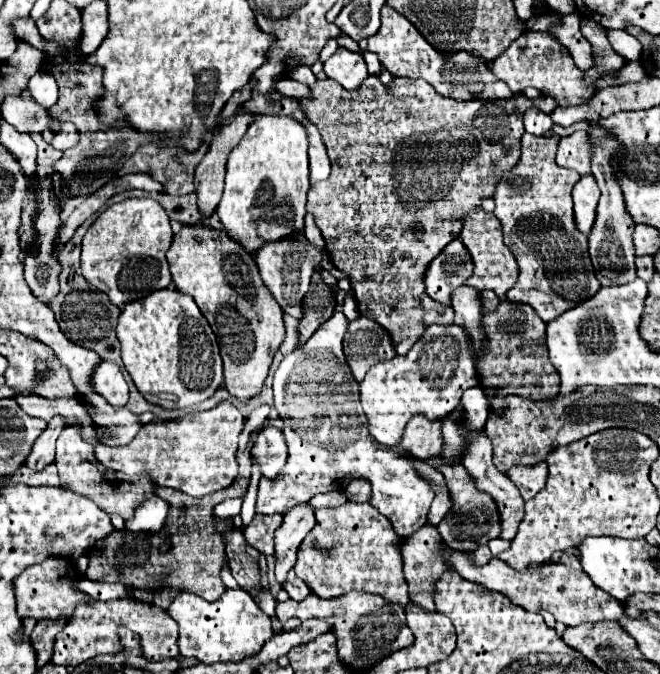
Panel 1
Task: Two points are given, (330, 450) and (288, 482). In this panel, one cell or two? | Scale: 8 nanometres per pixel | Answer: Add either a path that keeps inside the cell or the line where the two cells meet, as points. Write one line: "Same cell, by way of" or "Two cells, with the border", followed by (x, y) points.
Same cell, by way of (323, 457), (313, 466), (297, 470), (292, 477)

